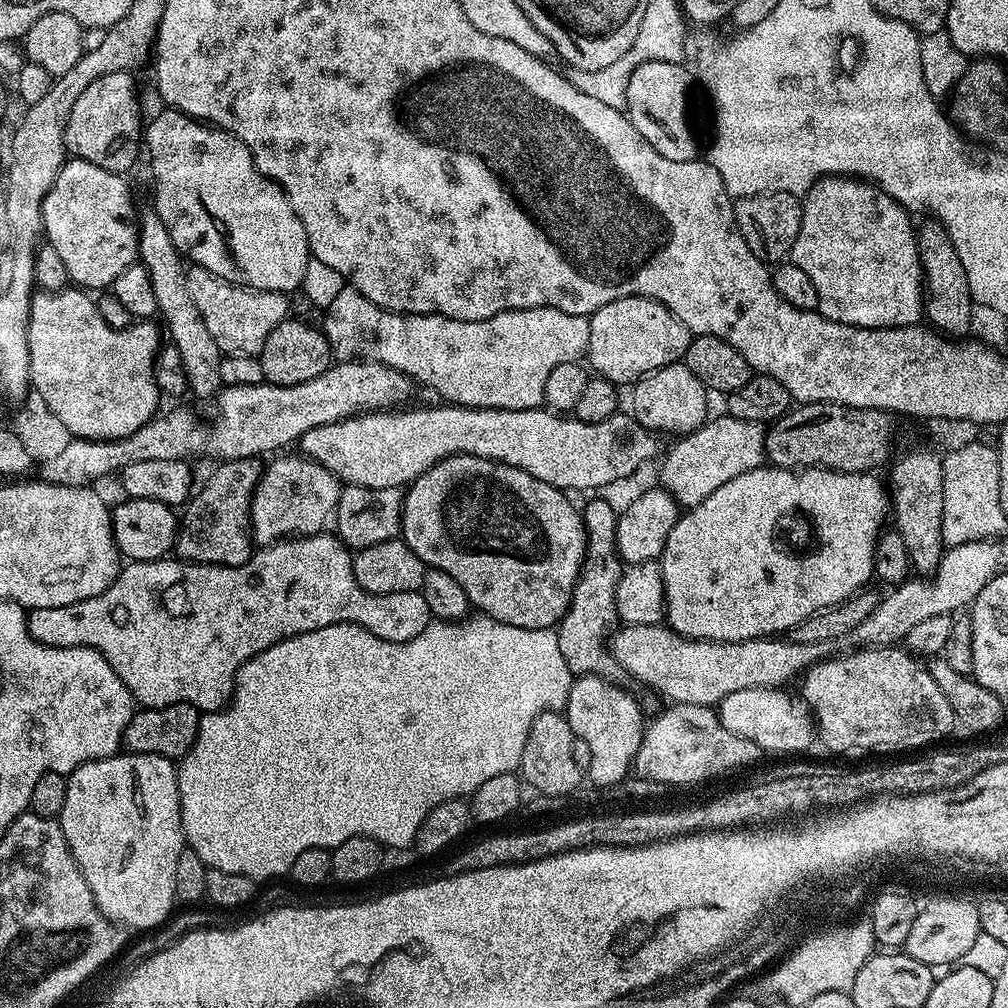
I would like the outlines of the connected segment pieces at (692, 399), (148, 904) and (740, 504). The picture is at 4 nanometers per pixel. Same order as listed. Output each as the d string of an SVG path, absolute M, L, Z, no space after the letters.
M683 362L662 366L646 374L631 385L630 392L632 392L630 415L643 428L649 428L657 434L663 434L663 432L691 434L700 428L710 416L710 411L708 412L710 392L695 376L694 371L688 369Z
M117 754L104 760L91 760L68 776L66 806L59 814L60 829L82 870L98 910L108 920L125 929L156 928L177 903L174 874L178 858L186 851L177 765L169 757L154 754Z
M761 466L746 474L738 474L738 478L730 478L730 482L722 482L714 494L710 494L698 506L687 509L677 520L674 530L666 538L664 552L660 555L659 565L664 583L664 610L667 627L679 636L691 640L717 640L718 642L742 642L743 640L762 640L786 634L796 628L816 612L825 608L834 608L850 599L865 587L869 579L873 579L872 563L876 540L885 527L884 519L890 516L890 492L883 483L875 480L875 475L862 472L835 472L833 468L773 468Z

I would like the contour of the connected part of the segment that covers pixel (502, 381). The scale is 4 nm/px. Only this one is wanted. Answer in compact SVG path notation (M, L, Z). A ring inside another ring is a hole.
M345 286L336 295L334 302L323 309L322 331L328 340L333 357L337 361L366 360L385 364L407 376L417 384L433 388L450 404L462 404L466 408L505 408L506 410L526 410L538 408L545 403L546 378L554 366L574 360L568 340L558 333L563 328L576 328L576 348L580 354L587 353L590 342L590 326L583 316L571 316L553 308L514 308L499 312L494 318L466 322L439 316L437 312L429 316L414 314L409 316L399 312L386 312L372 304L358 290Z

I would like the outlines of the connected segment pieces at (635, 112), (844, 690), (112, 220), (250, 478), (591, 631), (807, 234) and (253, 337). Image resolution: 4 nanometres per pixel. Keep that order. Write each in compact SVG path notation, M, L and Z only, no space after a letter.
M642 62L630 74L630 82L626 86L626 115L628 121L662 154L662 158L670 158L670 162L690 162L697 159L696 140L692 137L692 128L688 125L688 72L684 64L674 62Z
M860 646L855 650L857 652L848 652L833 660L817 660L799 681L799 695L814 721L819 743L821 740L830 751L840 756L888 752L891 748L902 747L915 736L944 736L952 724L957 723L946 694L936 688L927 667L911 652L900 646Z
M68 158L44 199L43 235L62 257L69 281L81 289L107 289L122 270L137 263L138 207L124 179L121 173L102 170L102 166L94 166L94 162Z
M259 459L226 460L215 465L204 485L183 505L176 530L175 555L189 564L242 566L252 557L252 519L248 513L252 495L260 481Z
M592 500L583 505L584 567L580 570L580 578L576 581L570 606L555 629L558 638L558 650L562 650L562 658L566 658L568 668L573 674L585 676L615 677L618 669L606 641L610 633L617 627L616 591L622 571L622 561L616 549L616 527L618 526L618 508L608 500Z
M825 178L806 193L802 200L802 222L798 230L798 238L794 238L794 246L790 253L791 263L802 269L814 282L814 290L818 293L818 311L828 320L853 324L856 328L911 328L921 323L924 316L924 272L920 268L920 251L916 245L917 229L912 228L913 217L907 208L903 208L890 194L886 194L875 184L869 184L855 178Z
M189 267L188 285L194 303L198 306L198 314L202 314L202 322L206 322L206 330L210 330L214 342L218 342L218 350L224 356L259 357L262 346L266 346L266 338L270 338L273 330L290 316L289 297L285 293L256 292L252 288L241 288L239 284L231 284L229 280L218 278L218 274L210 274L210 270L205 268Z

